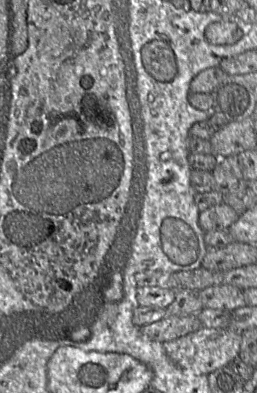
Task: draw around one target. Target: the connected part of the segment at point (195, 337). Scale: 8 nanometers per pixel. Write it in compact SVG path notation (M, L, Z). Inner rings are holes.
M202 327L175 340L162 343L166 355L177 366L194 373L208 375L229 364L238 357L241 333L229 329Z

